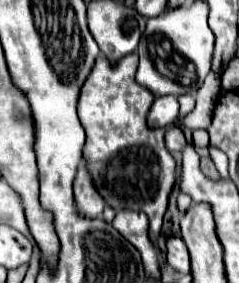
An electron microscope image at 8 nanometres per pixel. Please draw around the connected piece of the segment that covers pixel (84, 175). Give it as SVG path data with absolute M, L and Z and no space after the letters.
M83 167L77 169L75 183L73 183L73 197L75 197L75 207L77 207L79 215L83 215L87 219L101 217L105 201L101 199L101 195L93 187L89 171L83 169Z

